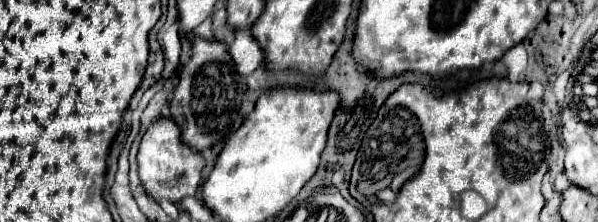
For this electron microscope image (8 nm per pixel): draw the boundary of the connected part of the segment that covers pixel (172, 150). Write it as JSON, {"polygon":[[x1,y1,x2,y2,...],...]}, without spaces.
{"polygon":[[158,116,150,128,146,130,142,142,140,142,140,152,138,152,138,174,140,180,146,188,146,192,154,200,170,200,170,202,180,202,186,196,194,196,200,182,202,182,202,168,206,160,198,150,190,150,184,146,180,134,178,134,178,124,170,116]]}

